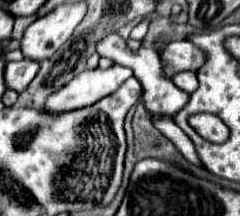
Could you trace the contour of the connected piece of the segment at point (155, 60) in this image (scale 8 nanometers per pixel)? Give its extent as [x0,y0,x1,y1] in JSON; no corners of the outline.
[97,35,191,119]

